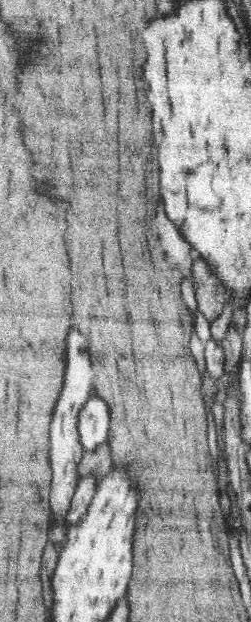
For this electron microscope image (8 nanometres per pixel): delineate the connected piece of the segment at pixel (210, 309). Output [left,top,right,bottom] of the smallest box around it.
[181,254,225,345]

